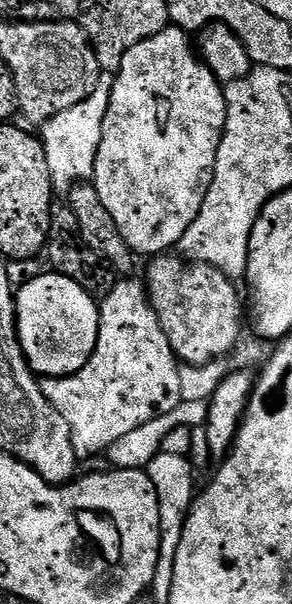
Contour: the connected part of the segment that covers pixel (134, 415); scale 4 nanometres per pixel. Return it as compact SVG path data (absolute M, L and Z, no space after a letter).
M121 278L116 281L111 290L111 294L107 294L99 304L101 313L99 314L99 334L97 335L97 345L93 351L93 357L89 363L84 364L80 370L73 376L62 376L60 378L45 378L40 381L43 394L51 402L51 406L55 406L55 410L59 410L59 414L63 414L63 418L67 422L67 426L71 430L71 442L73 449L78 458L97 458L105 454L113 442L119 438L125 437L131 430L136 430L139 426L144 426L152 419L159 418L161 415L171 413L171 410L179 406L182 401L187 402L203 402L209 401L215 394L215 390L219 390L219 382L223 382L225 375L231 371L228 363L214 362L211 364L198 364L196 366L185 366L180 368L177 355L171 350L171 344L167 342L167 336L163 334L161 323L155 314L151 305L149 305L149 296L145 291L144 279L129 280L133 278Z

